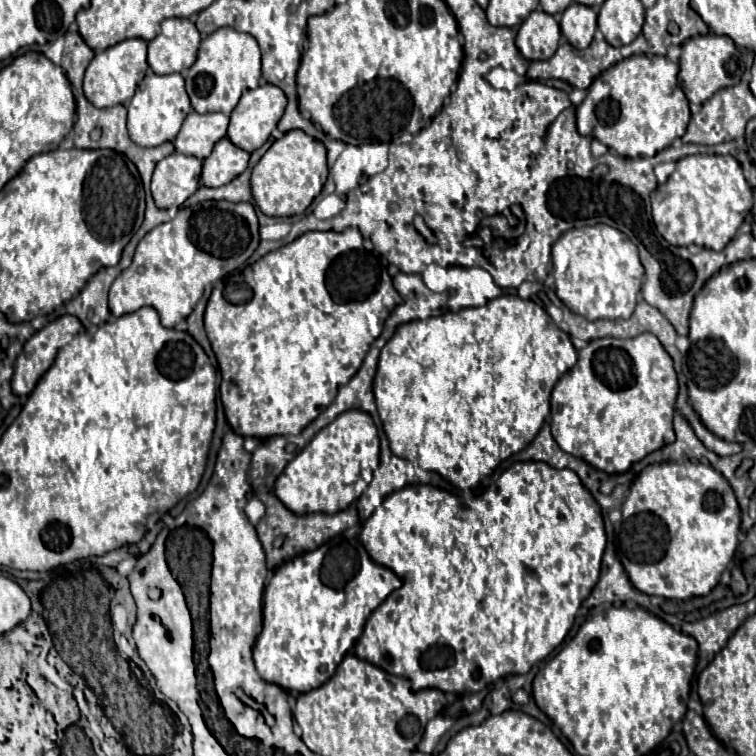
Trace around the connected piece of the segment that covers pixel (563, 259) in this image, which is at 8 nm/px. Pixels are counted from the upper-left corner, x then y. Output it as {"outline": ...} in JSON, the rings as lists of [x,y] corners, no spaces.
{"outline":[[[598,223],[566,231],[552,247],[554,279],[558,299],[574,313],[596,319],[628,319],[638,303],[638,293],[644,279],[638,247],[622,235],[622,231]]]}

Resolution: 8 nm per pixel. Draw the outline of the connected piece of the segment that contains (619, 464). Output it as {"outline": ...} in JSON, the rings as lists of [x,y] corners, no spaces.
{"outline":[[[642,333],[632,339],[592,339],[578,351],[578,363],[562,375],[550,397],[552,437],[562,451],[588,461],[604,473],[624,473],[632,463],[648,453],[674,441],[672,417],[678,395],[678,379],[670,355],[652,333]]]}

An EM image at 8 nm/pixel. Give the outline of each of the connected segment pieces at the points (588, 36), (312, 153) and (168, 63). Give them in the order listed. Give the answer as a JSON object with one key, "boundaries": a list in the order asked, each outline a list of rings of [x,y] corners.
{"boundaries":[[[[572,3],[560,17],[560,29],[572,47],[584,49],[590,45],[596,31],[596,11],[586,5]]],[[[292,129],[284,133],[282,139],[274,141],[258,165],[252,169],[252,195],[262,213],[274,217],[292,217],[306,211],[306,207],[322,191],[326,177],[328,165],[324,143],[300,129]]],[[[164,19],[162,33],[148,43],[148,65],[154,73],[186,73],[198,55],[200,31],[190,19]]]]}

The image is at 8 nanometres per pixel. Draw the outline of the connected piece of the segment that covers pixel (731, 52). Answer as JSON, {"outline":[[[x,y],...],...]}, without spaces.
{"outline":[[[716,33],[698,35],[698,37],[692,37],[686,43],[682,43],[682,55],[680,55],[678,65],[680,65],[678,81],[680,81],[688,101],[696,103],[696,105],[710,99],[718,89],[736,85],[744,73],[742,57],[740,57],[738,47],[734,45],[734,41],[726,35],[716,35]]]}

